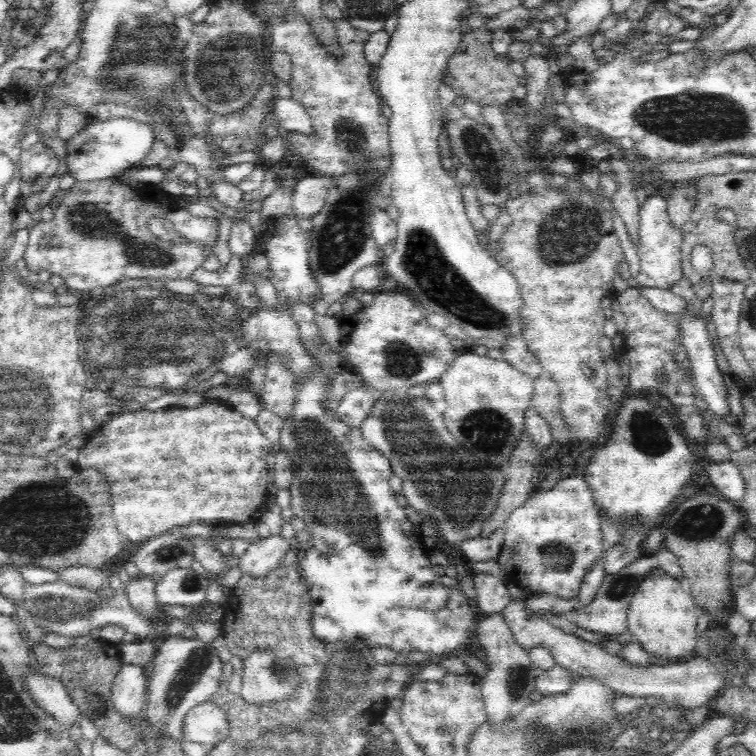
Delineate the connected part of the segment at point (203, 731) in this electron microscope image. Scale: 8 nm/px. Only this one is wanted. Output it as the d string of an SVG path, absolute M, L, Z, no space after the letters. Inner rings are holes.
M212 700L199 704L186 714L182 733L182 740L197 742L209 753L217 743L230 735L225 711Z

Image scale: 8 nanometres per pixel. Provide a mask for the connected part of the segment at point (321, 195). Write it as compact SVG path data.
M317 173L311 174L310 176L306 176L302 178L299 182L294 186L294 196L293 196L293 213L298 215L298 220L301 222L303 219L312 219L318 212L322 211L324 207L328 188L331 184L332 179L330 177L324 177L323 175L319 175Z

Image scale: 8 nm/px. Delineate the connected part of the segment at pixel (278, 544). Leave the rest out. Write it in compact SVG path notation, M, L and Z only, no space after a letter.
M274 535L250 543L239 558L241 572L252 577L270 574L280 566L280 560L289 551L290 545L290 541L286 541L282 535Z

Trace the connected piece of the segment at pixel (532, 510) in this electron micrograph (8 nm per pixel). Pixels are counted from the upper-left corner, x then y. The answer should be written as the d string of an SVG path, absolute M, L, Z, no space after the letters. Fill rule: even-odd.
M576 473L561 478L550 490L536 490L506 519L504 543L497 562L508 584L517 584L531 595L551 594L558 598L577 598L586 570L603 558L605 548L600 531L599 510L594 504L585 478Z

